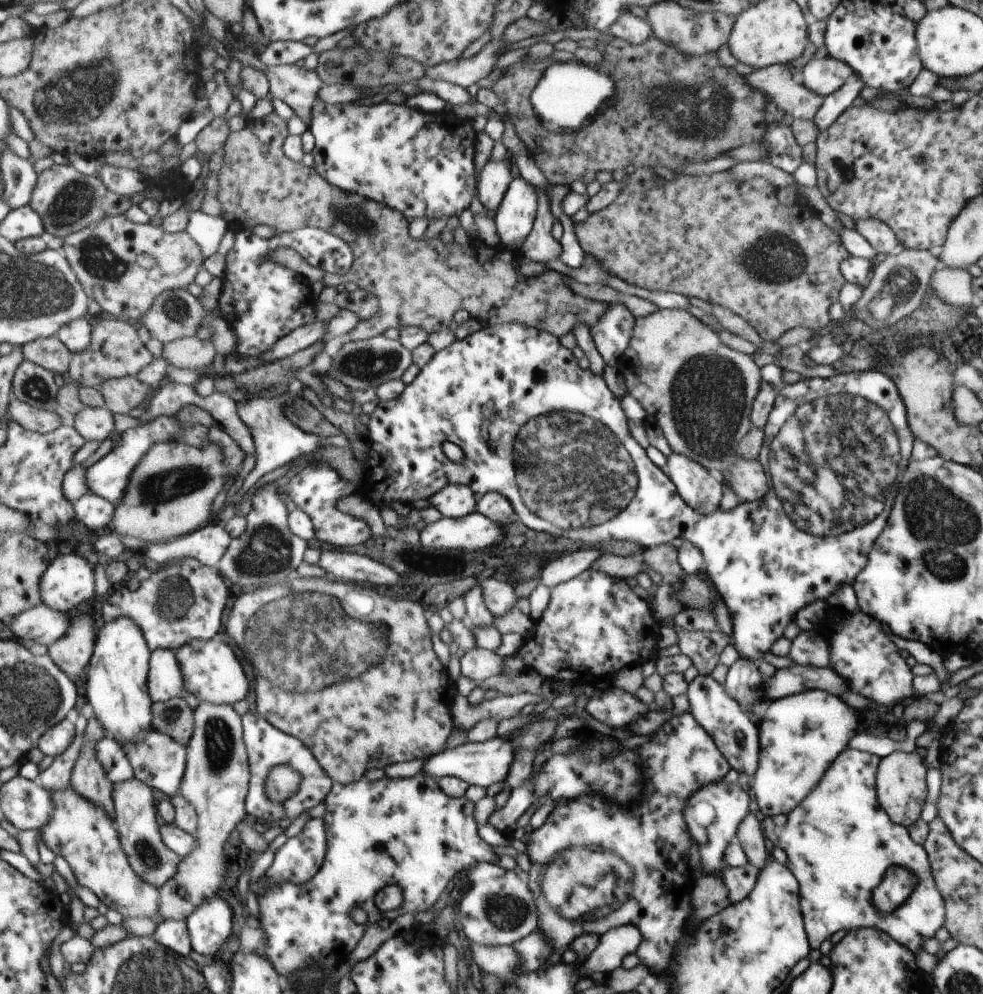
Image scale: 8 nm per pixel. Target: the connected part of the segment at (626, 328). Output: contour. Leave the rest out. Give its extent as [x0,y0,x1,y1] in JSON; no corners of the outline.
[588,303,635,366]

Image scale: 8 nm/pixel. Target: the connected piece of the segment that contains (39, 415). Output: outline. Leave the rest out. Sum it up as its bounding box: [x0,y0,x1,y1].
[9,396,63,434]

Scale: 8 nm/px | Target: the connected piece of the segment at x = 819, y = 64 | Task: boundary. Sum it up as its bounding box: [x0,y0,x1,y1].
[801,56,852,97]

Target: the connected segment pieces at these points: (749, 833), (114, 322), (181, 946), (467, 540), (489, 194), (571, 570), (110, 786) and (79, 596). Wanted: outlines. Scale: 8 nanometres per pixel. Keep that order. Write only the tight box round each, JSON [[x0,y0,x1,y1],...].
[[734,813,768,872],[68,318,155,389],[152,919,193,956],[418,512,501,552],[477,160,512,214],[539,546,602,589],[72,717,115,820],[43,551,95,615]]

